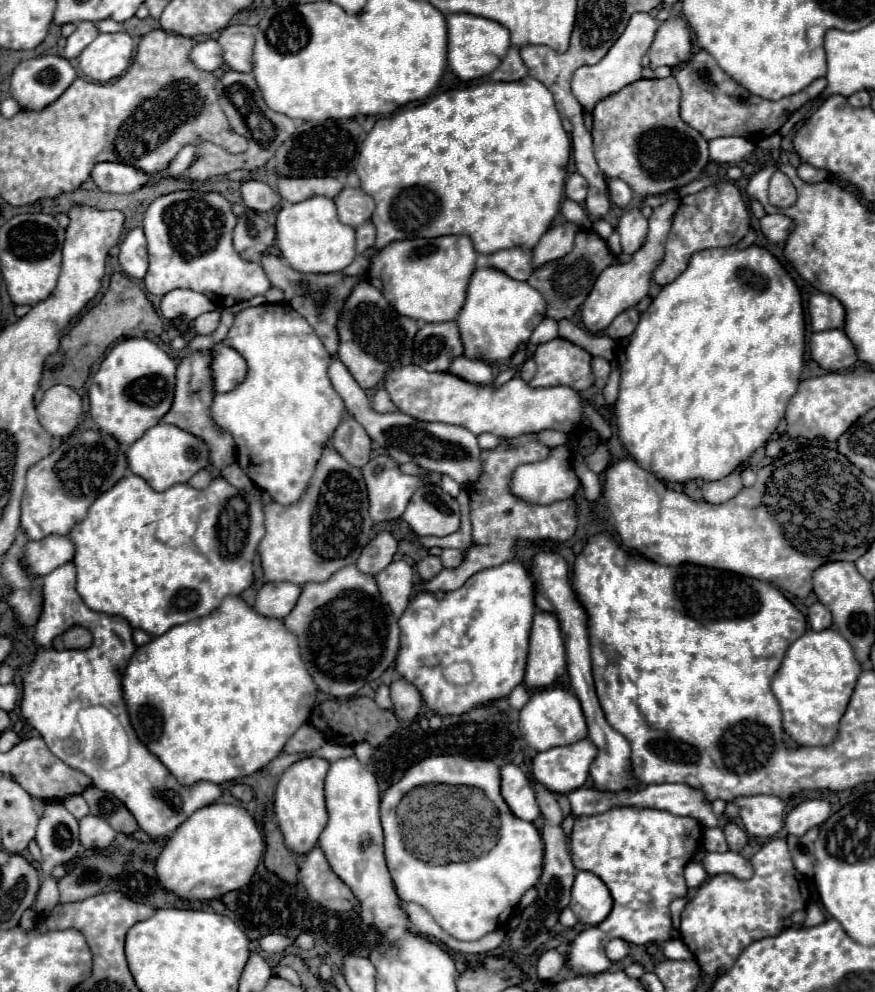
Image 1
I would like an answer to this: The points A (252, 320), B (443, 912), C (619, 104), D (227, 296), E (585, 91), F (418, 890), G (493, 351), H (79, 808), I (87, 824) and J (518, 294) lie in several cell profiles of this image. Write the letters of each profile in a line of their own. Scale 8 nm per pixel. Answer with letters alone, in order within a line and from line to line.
A
B F
C
D
E
G J
H
I

